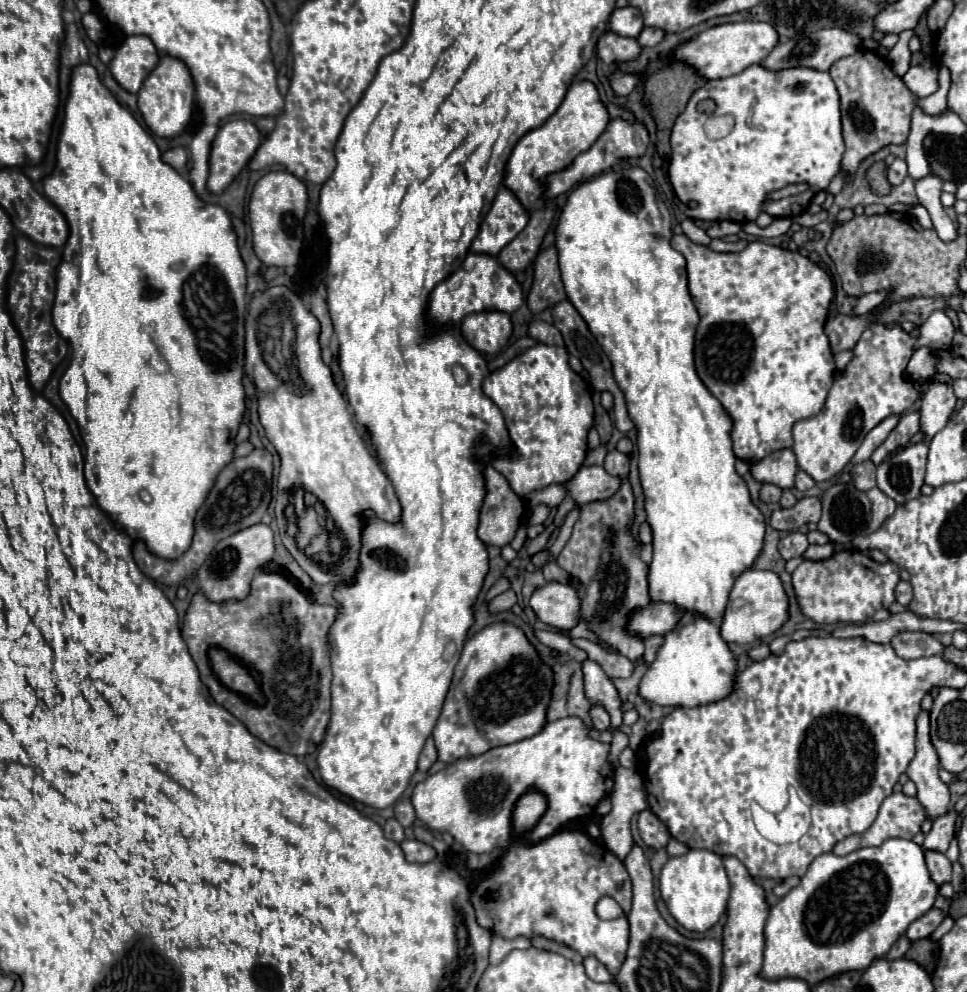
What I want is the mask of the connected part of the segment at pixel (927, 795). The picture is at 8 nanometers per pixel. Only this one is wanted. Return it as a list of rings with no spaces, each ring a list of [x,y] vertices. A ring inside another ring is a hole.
[[[925,710],[917,716],[917,754],[907,768],[907,776],[915,782],[917,800],[929,820],[949,812],[949,788],[939,778],[939,756],[929,738],[929,714]]]

